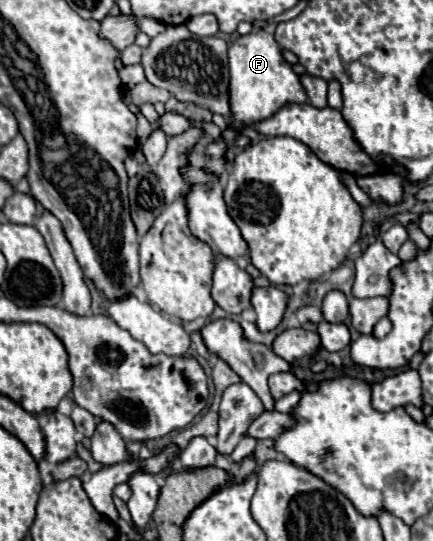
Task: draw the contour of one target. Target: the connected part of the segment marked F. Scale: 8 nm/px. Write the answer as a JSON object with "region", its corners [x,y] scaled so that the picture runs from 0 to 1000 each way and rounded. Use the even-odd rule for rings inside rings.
{"region":[[[600,55],[591,63],[554,67],[527,89],[527,107],[531,107],[536,214],[550,229],[577,233],[582,226],[596,226],[596,222],[628,214],[656,192],[711,185],[707,166],[702,166],[688,137],[674,129],[674,118],[665,118],[656,111],[651,89],[637,78],[633,63]]]}

